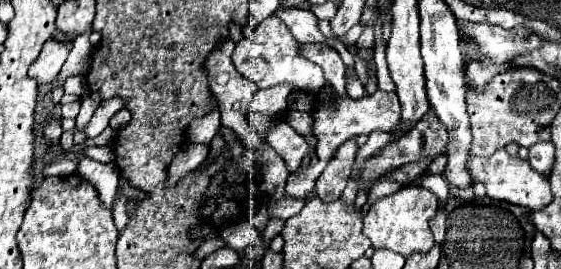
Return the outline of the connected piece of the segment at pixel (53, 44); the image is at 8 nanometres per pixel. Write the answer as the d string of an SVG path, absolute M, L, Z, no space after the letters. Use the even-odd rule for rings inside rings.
M47 39L47 43L43 45L43 51L39 55L39 59L31 65L29 69L29 77L37 79L39 85L49 85L55 75L61 71L67 55L71 51L71 45L65 41L57 41L57 39Z

